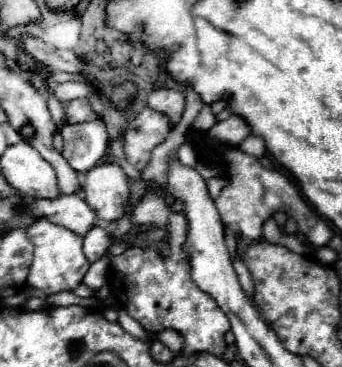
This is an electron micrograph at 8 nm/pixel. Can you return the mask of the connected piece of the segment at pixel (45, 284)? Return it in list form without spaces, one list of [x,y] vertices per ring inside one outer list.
[[[40,218],[38,222],[34,222],[28,228],[28,238],[36,246],[34,248],[34,262],[30,266],[30,274],[28,274],[28,280],[26,280],[28,286],[38,288],[38,290],[42,290],[44,294],[50,296],[50,294],[56,294],[56,292],[62,292],[62,290],[74,290],[82,282],[84,274],[90,268],[90,262],[82,252],[82,236],[70,232],[64,226],[52,224],[46,218]]]

